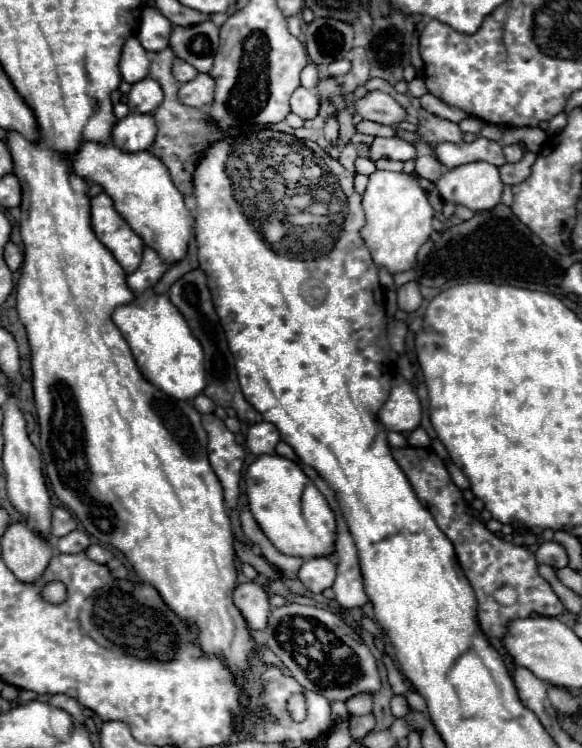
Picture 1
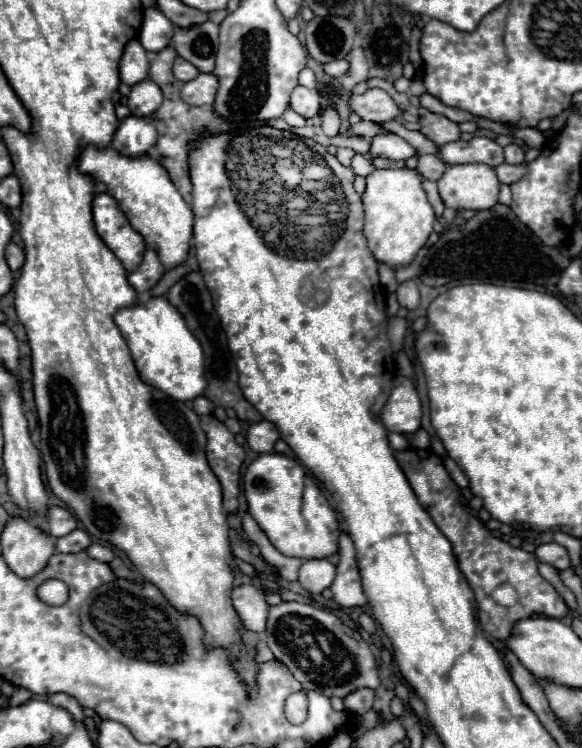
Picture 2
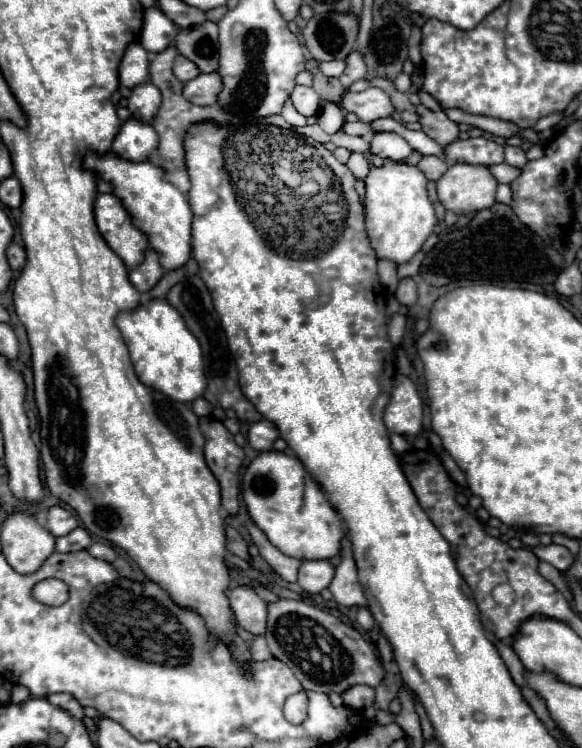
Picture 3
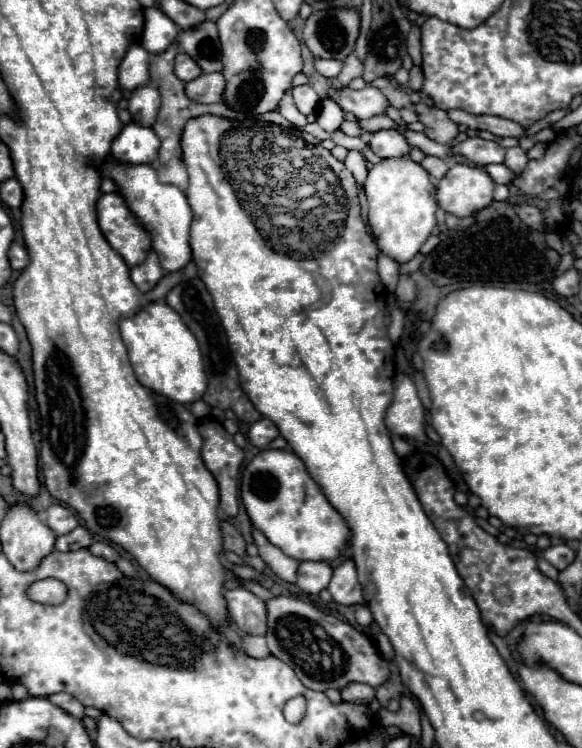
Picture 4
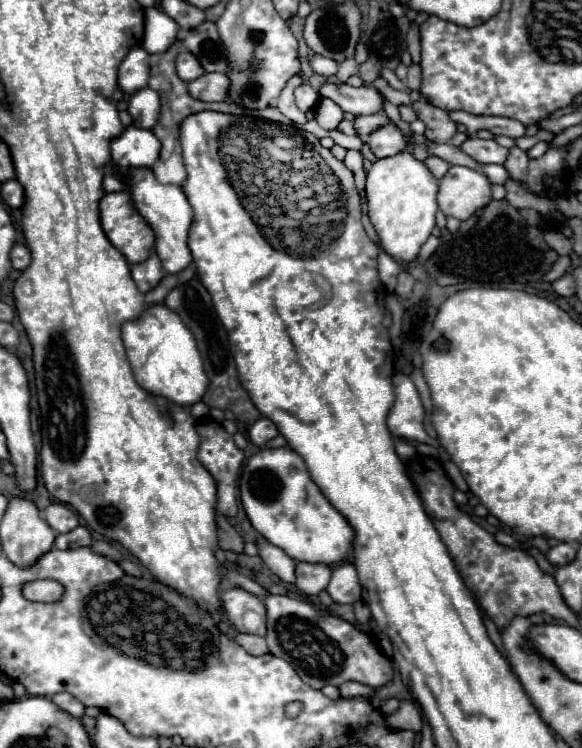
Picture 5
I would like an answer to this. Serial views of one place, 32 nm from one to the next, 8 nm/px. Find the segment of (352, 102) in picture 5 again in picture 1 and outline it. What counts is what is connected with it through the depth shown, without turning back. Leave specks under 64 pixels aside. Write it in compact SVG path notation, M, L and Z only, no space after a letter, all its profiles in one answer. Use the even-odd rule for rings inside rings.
M372 90L366 96L356 98L354 108L364 120L380 122L386 126L406 120L406 110L390 94L380 90Z

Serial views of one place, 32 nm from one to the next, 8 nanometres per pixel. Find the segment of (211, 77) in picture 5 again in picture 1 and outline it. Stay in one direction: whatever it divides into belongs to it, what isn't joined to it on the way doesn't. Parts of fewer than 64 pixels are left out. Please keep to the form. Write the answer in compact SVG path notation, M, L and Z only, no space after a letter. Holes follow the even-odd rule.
M198 74L194 80L180 86L180 102L194 108L204 108L214 100L214 86L216 82L210 74Z

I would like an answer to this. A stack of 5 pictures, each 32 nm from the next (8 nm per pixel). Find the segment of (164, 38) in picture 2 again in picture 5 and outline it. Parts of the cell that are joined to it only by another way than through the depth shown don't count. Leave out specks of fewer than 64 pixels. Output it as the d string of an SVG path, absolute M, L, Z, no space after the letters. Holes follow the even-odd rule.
M146 8L144 22L144 50L150 54L166 52L176 40L178 24L160 8Z

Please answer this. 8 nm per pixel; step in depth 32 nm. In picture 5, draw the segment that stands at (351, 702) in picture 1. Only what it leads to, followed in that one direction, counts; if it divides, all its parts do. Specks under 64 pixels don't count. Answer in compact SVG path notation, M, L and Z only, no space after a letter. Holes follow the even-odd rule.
M348 680L348 682L344 682L344 684L340 684L340 694L342 696L356 696L356 694L364 694L364 696L372 696L372 690L368 688L368 686L364 686L364 684L360 684L360 682L352 682L352 680Z

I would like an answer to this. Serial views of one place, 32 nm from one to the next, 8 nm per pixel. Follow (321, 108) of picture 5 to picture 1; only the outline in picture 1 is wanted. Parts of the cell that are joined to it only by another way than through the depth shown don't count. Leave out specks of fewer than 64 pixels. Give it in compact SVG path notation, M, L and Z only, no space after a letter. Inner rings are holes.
M334 114L324 120L324 136L328 140L336 140L338 138L338 118Z

